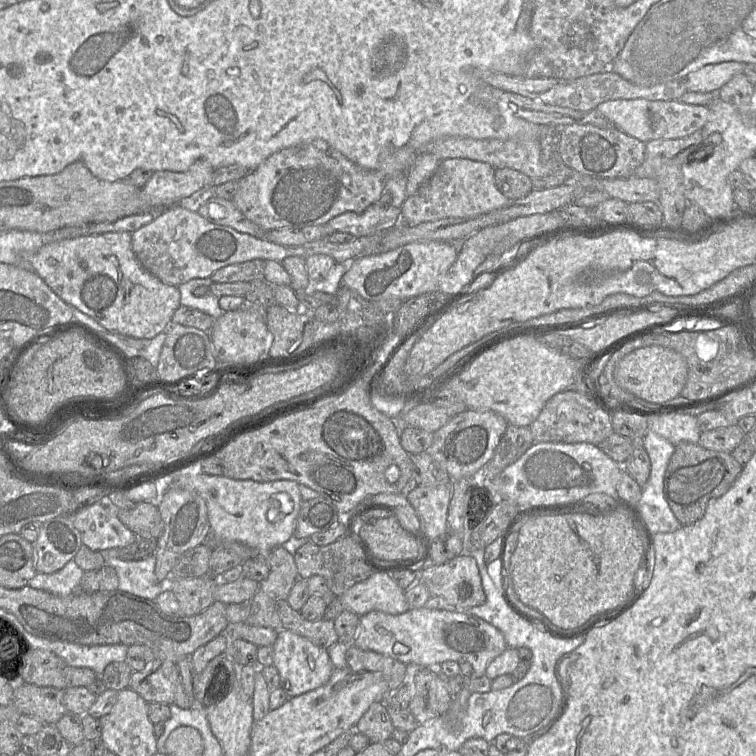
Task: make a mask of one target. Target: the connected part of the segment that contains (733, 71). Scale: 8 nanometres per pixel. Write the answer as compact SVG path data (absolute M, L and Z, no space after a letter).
M733 61L706 65L685 77L687 92L718 91L733 76L743 74L745 67L746 63Z

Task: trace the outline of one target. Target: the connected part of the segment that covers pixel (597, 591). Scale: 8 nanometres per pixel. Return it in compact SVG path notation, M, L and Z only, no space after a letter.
M624 512L599 518L585 515L531 518L519 526L517 539L510 563L510 582L507 587L509 595L514 601L519 600L533 606L562 628L579 626L596 615L625 604L632 595L648 548L645 536Z

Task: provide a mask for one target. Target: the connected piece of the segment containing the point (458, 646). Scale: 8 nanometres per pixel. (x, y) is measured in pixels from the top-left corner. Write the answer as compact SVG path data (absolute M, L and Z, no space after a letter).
M427 607L409 609L398 615L391 615L381 611L371 611L360 616L358 632L353 640L353 645L394 658L412 669L436 668L446 662L469 662L473 668L471 677L485 675L488 664L498 657L508 647L503 634L493 625L464 612L449 612L435 610Z

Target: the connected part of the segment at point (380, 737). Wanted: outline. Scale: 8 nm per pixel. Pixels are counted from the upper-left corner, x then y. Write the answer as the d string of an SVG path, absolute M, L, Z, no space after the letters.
M374 702L355 725L356 732L366 735L371 742L380 743L391 738L394 729L384 702Z

